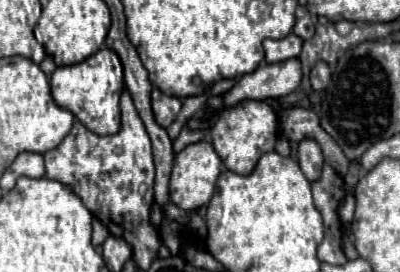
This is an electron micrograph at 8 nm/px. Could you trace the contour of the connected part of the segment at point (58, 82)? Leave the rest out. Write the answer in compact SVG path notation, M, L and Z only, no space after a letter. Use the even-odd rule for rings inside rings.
M101 48L87 60L73 64L73 66L61 66L51 76L51 96L59 108L69 110L81 124L85 124L91 132L99 136L109 136L119 132L119 92L123 90L123 68L119 62L119 56L109 50Z

